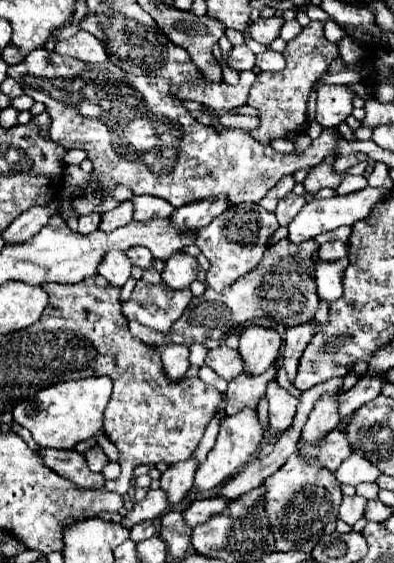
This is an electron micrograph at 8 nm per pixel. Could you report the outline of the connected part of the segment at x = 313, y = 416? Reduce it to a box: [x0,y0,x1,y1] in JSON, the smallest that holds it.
[299,392,341,458]

